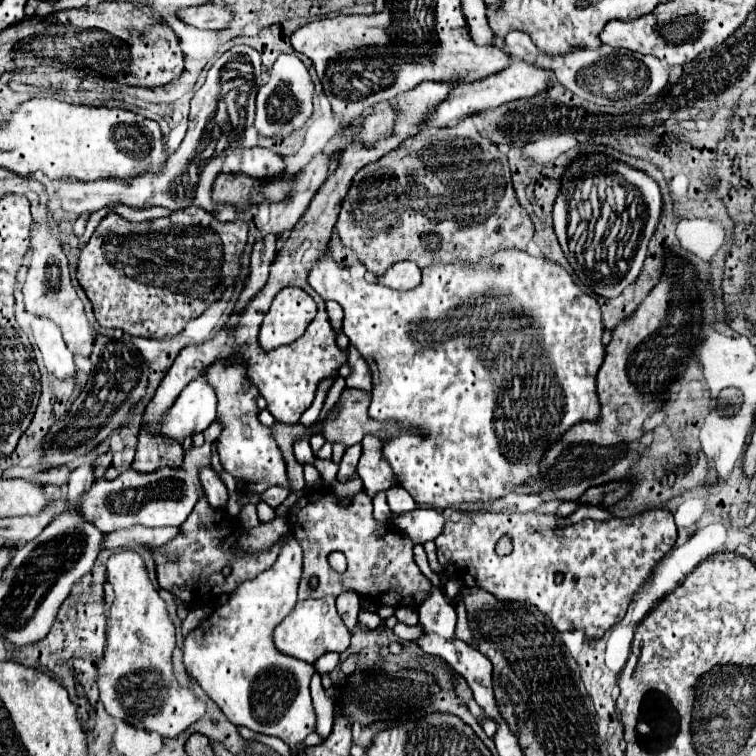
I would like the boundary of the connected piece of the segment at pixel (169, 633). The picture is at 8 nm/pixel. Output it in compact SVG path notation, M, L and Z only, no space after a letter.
M121 549L113 553L107 561L107 579L115 589L115 601L111 605L111 619L115 621L107 631L105 657L99 663L99 693L109 715L127 721L129 725L143 727L147 731L157 731L161 737L177 737L183 729L203 717L205 703L197 699L189 689L179 687L173 667L171 653L175 649L175 627L167 615L165 601L155 591L149 573L145 569L143 557L133 549Z

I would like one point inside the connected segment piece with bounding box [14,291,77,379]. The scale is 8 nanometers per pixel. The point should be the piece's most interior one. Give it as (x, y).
(44, 335)

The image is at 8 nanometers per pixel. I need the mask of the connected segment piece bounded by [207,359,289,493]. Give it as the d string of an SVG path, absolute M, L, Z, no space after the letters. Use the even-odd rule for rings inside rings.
M221 359L207 369L207 381L213 385L219 405L217 405L217 419L223 423L223 433L217 439L217 453L221 467L237 479L237 489L247 493L263 493L273 485L289 485L285 473L285 461L269 429L257 419L257 403L255 397L259 391L249 383L245 375L245 367L233 359Z

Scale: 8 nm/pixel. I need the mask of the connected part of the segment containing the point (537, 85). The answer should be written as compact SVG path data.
M515 61L511 63L505 71L499 71L495 75L489 75L489 79L481 79L469 85L457 85L453 91L449 91L449 99L445 99L445 103L441 103L441 107L437 107L437 111L433 111L433 115L429 115L429 119L425 119L425 129L429 127L447 127L467 115L473 115L477 111L483 109L491 109L491 107L499 107L503 103L515 101L515 99L523 99L523 97L533 97L539 91L547 89L549 83L553 79L553 73L549 69L539 69L531 63L523 63L523 61Z

